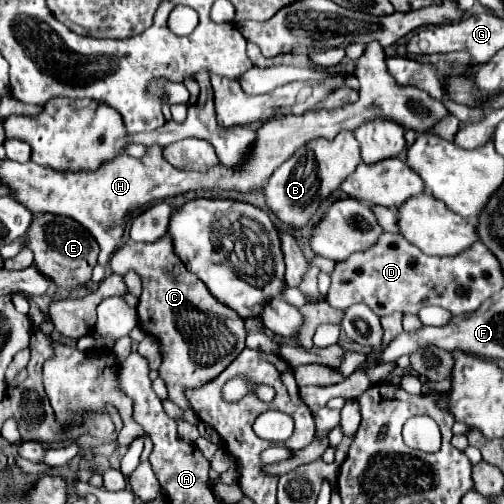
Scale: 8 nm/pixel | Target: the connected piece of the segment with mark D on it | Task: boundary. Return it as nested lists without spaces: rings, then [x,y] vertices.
[[[383,232],[371,250],[351,254],[347,262],[337,262],[325,300],[339,310],[363,302],[377,316],[389,316],[393,312],[417,314],[425,306],[441,306],[451,314],[469,314],[501,288],[501,266],[481,242],[475,242],[471,250],[463,250],[455,258],[439,258],[425,256],[399,234]]]

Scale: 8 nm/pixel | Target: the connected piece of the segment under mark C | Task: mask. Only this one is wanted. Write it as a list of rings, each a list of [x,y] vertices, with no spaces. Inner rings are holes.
[[[169,236],[151,244],[129,240],[113,254],[111,268],[117,274],[133,270],[141,276],[143,294],[137,304],[139,326],[159,342],[159,354],[163,358],[159,376],[165,380],[169,398],[177,406],[189,408],[185,390],[211,382],[211,378],[219,376],[221,370],[245,348],[247,330],[243,318],[239,318],[229,306],[223,306],[223,302],[219,302],[195,274],[187,272],[183,262],[173,254]]]

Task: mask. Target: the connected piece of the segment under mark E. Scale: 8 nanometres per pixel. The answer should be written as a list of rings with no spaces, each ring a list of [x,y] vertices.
[[[39,214],[33,218],[31,230],[27,230],[25,236],[25,248],[35,254],[35,268],[41,274],[47,274],[47,278],[51,278],[51,282],[59,288],[85,286],[91,280],[91,272],[99,256],[99,244],[87,228],[83,228],[73,218],[55,214]]]

